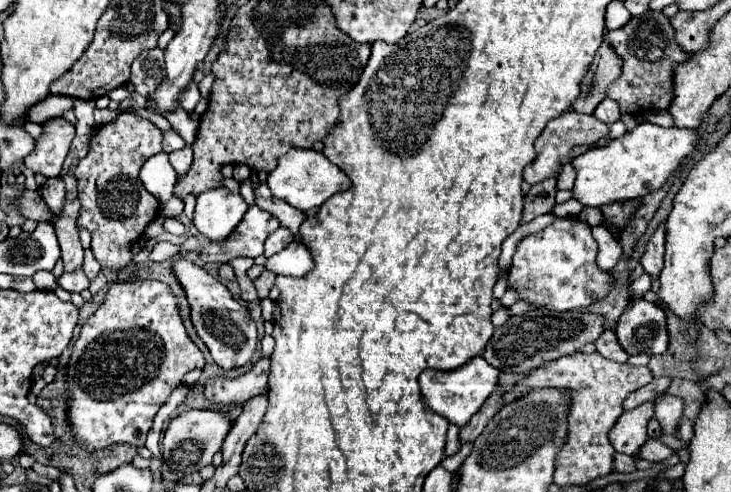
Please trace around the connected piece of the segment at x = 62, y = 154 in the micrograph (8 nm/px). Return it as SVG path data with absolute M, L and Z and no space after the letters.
M55 117L43 123L43 135L37 137L33 153L29 153L23 163L33 173L41 173L45 177L59 177L63 169L63 161L69 153L71 139L75 135L75 127L63 117Z

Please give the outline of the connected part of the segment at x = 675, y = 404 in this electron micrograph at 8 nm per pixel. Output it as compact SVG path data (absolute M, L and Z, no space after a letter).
M665 395L655 403L655 419L661 423L665 435L677 435L683 409L685 409L685 401L673 395Z

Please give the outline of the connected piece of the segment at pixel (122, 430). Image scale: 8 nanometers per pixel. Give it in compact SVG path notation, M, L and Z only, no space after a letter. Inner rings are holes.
M145 279L135 283L113 283L99 309L81 327L79 339L73 345L73 353L67 363L67 425L77 443L85 451L101 451L115 443L127 443L135 447L145 445L147 431L161 405L169 399L171 391L181 379L193 371L203 369L205 357L201 349L191 341L185 331L177 299L161 281Z

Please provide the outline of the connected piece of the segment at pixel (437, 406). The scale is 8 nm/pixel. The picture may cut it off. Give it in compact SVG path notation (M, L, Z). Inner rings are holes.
M479 355L455 371L425 369L419 375L419 385L421 385L423 403L429 411L445 417L449 423L457 427L465 427L465 423L469 423L469 419L481 409L489 393L495 389L497 379L499 379L499 371Z

